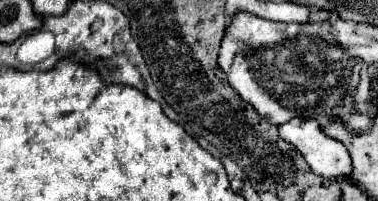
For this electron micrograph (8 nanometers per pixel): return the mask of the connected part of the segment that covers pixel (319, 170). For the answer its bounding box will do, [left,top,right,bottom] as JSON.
[279,117,351,177]

